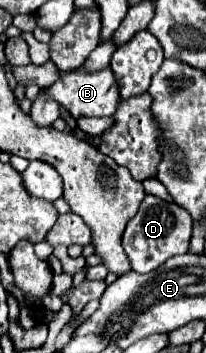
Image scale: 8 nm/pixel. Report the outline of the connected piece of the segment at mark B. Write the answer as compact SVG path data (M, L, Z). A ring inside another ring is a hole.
M83 68L65 72L51 88L47 88L49 96L53 96L71 116L113 116L119 104L119 86L111 72L111 68L103 68L97 72L87 72Z

